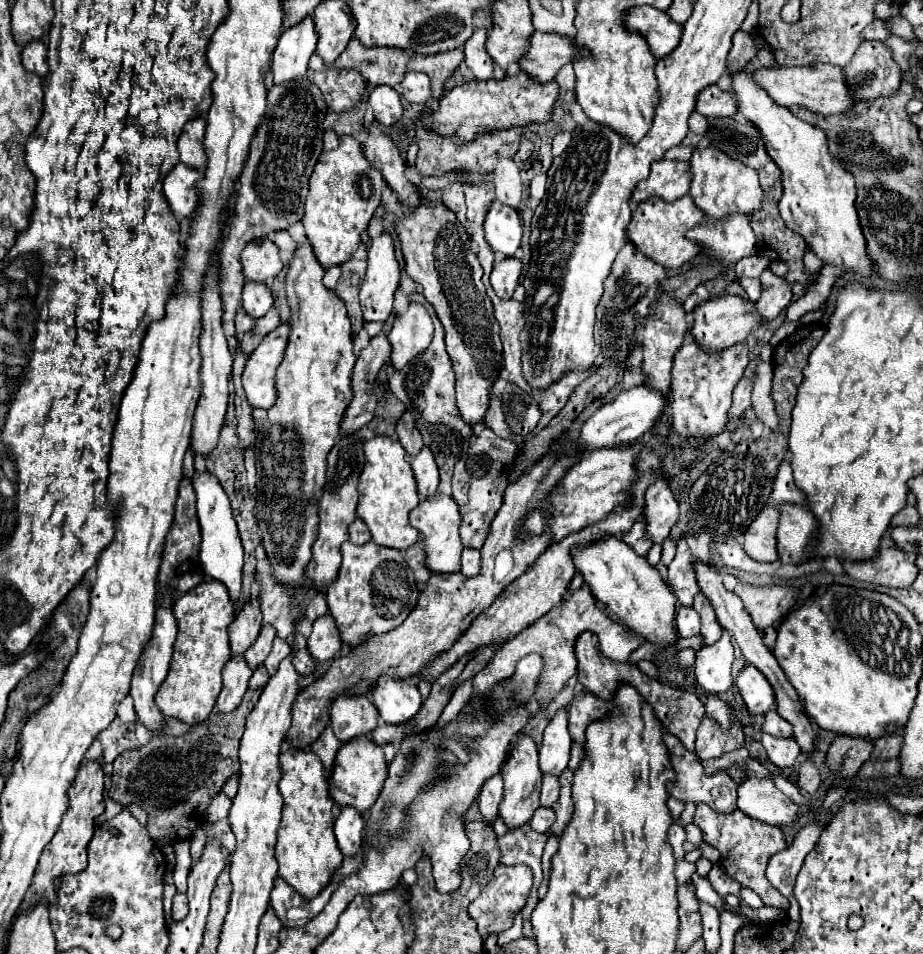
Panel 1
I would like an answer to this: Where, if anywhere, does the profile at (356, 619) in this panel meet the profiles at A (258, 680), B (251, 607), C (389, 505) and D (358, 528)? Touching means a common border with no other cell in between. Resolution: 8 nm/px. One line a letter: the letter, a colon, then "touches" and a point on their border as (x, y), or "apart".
A: apart
B: apart
C: touches (383, 545)
D: touches (358, 544)

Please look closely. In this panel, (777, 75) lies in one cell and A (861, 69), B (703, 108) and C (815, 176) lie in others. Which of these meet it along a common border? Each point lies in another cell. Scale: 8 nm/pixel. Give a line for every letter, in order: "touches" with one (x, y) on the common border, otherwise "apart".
A: touches (847, 86)
B: apart
C: touches (765, 91)

